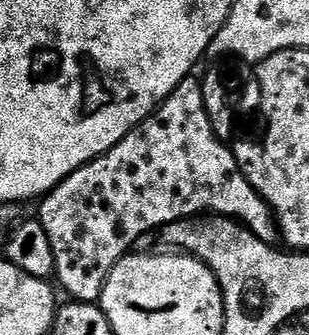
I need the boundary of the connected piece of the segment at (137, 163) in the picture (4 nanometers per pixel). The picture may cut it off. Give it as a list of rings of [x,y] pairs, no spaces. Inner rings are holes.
[[[192,76],[187,78],[166,100],[161,102],[159,109],[150,118],[147,118],[140,126],[134,126],[112,150],[105,152],[99,158],[94,158],[92,162],[87,162],[81,169],[74,170],[60,186],[56,186],[50,194],[46,195],[38,203],[38,206],[40,206],[37,221],[45,228],[45,236],[49,236],[49,244],[53,244],[54,277],[56,279],[59,278],[64,292],[68,294],[66,297],[76,302],[98,303],[99,297],[103,295],[105,280],[109,276],[109,272],[113,272],[113,268],[125,255],[132,253],[133,247],[138,243],[139,239],[148,237],[152,233],[150,230],[155,230],[155,232],[162,231],[163,227],[173,224],[182,218],[194,218],[204,214],[222,214],[223,217],[233,218],[236,222],[246,226],[262,242],[278,243],[281,235],[279,227],[275,225],[275,215],[271,213],[264,198],[253,188],[253,184],[249,184],[249,180],[243,174],[242,166],[235,159],[234,149],[230,145],[227,147],[227,145],[228,143],[224,139],[215,135],[213,128],[209,124],[209,116],[205,112],[202,81],[198,77]]]

